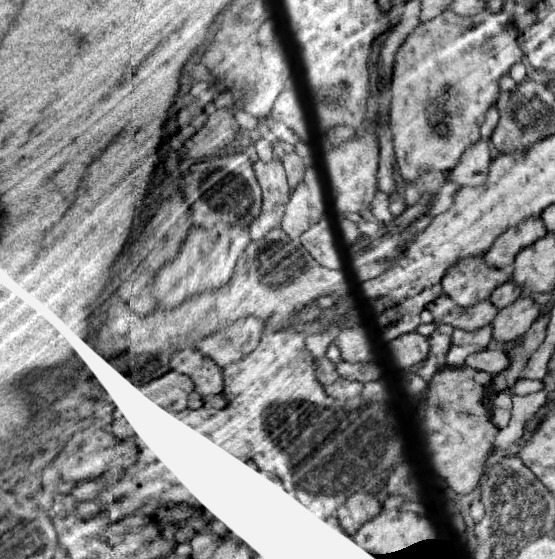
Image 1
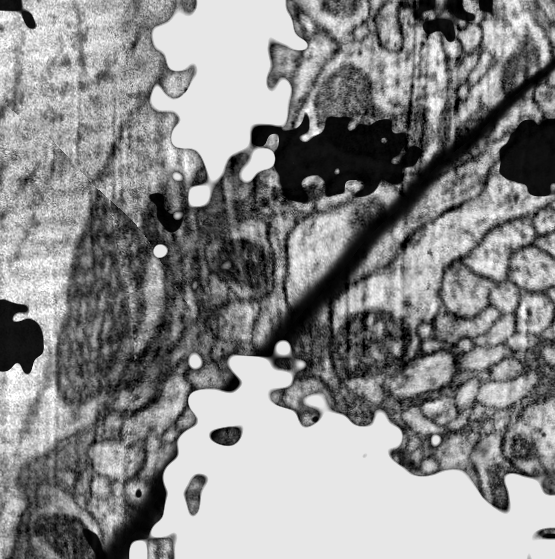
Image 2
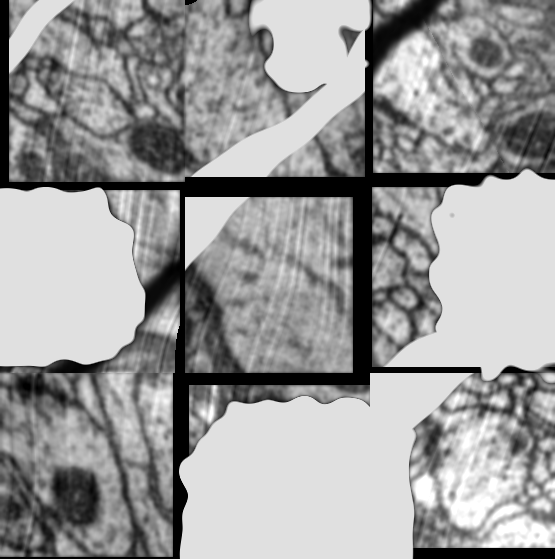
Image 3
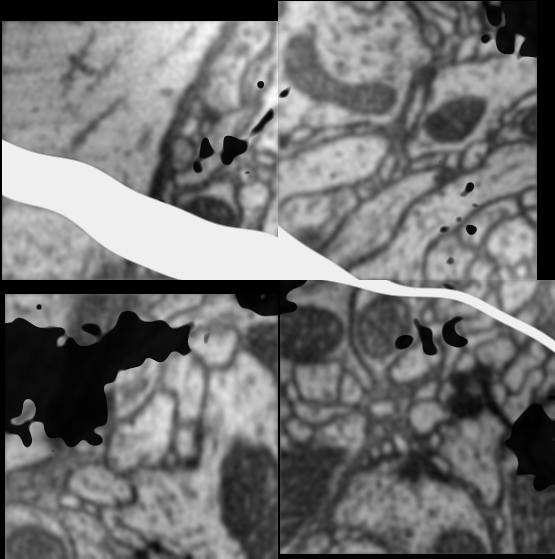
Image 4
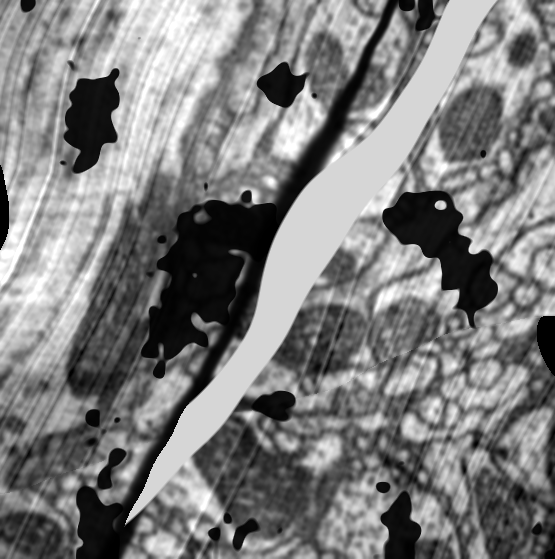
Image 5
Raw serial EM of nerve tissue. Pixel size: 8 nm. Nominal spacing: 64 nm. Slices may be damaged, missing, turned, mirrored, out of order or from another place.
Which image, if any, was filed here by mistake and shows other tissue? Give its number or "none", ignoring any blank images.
none

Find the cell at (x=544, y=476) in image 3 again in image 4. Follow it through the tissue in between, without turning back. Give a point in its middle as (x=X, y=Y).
(x=423, y=417)

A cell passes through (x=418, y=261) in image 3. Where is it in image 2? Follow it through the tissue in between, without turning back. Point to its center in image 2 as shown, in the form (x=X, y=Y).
(x=489, y=261)

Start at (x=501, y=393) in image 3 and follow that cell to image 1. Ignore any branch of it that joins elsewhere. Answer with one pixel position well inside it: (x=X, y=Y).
(x=455, y=356)

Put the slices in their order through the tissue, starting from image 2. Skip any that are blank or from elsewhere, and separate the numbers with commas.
2, 5, 4, 1, 3

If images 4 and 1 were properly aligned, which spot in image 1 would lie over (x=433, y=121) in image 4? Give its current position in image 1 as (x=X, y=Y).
(x=410, y=121)

